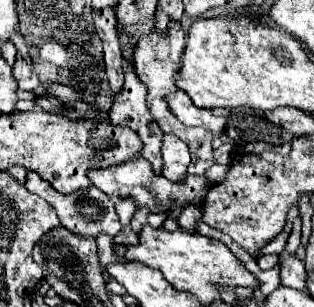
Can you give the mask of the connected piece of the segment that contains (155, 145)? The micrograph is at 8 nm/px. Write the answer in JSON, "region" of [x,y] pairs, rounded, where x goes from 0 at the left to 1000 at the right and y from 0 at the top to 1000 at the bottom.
{"region":[[[430,228],[417,241],[398,235],[392,300],[385,313],[373,313],[373,332],[347,365],[347,391],[417,417],[449,450],[449,508],[481,528],[494,567],[513,567],[519,430],[481,384],[481,371],[468,371],[468,287],[455,280],[455,267],[443,267],[443,254],[430,254]]]}

